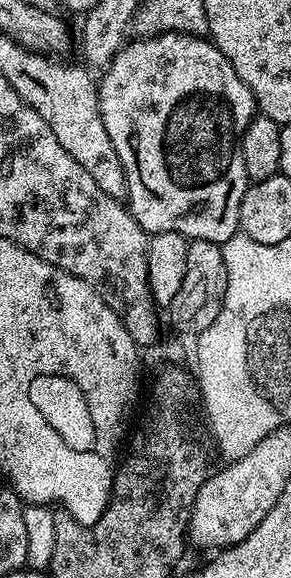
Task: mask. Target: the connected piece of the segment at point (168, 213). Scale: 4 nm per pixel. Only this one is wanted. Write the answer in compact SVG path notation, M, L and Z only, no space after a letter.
M159 33L133 39L122 45L121 50L113 56L113 62L102 73L105 74L99 77L97 86L99 111L103 115L103 127L107 127L107 135L111 135L111 143L115 143L115 151L119 151L119 163L123 163L123 171L129 188L127 208L139 223L139 227L143 227L150 235L163 231L175 231L192 240L210 241L216 245L235 236L241 224L239 211L247 188L241 154L241 136L245 134L245 128L249 126L255 115L253 95L247 83L243 83L243 79L235 75L235 67L231 67L231 63L220 53L212 40L204 36L191 33Z

